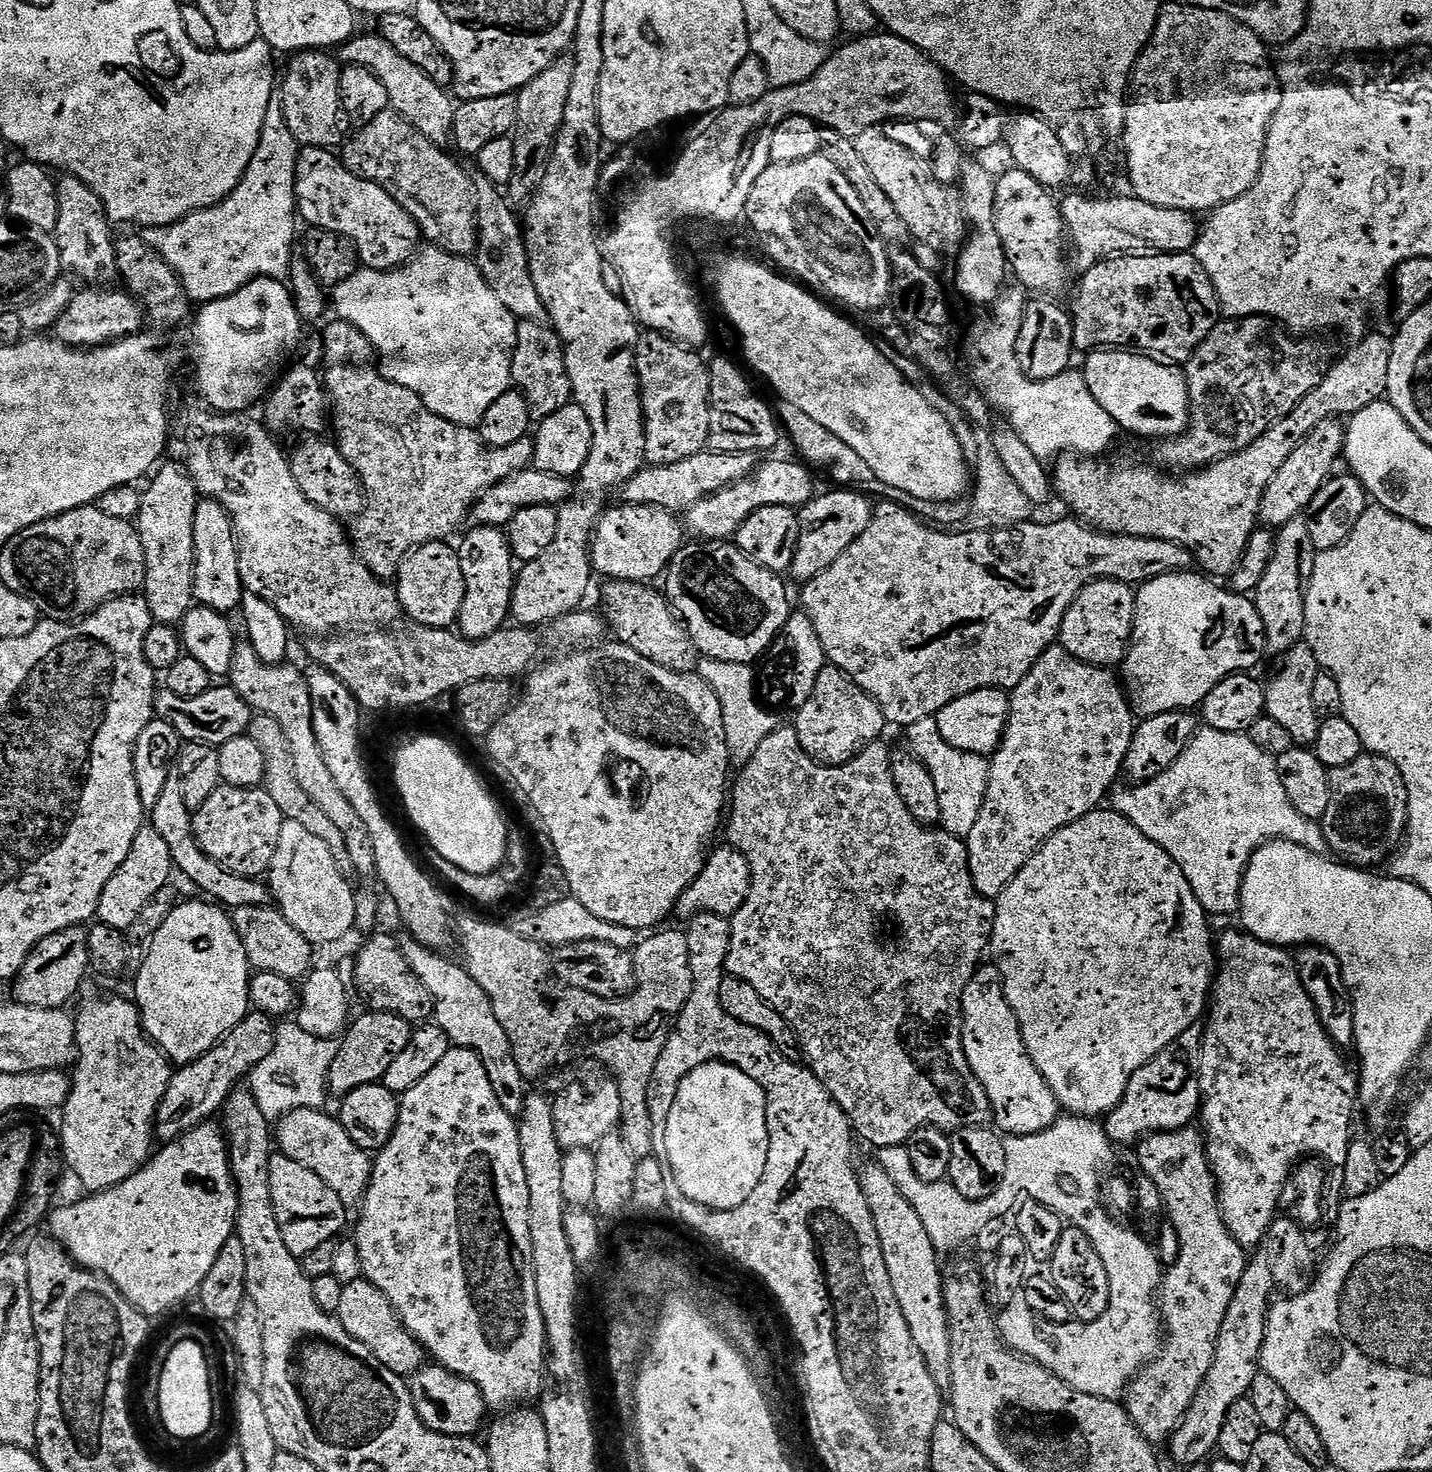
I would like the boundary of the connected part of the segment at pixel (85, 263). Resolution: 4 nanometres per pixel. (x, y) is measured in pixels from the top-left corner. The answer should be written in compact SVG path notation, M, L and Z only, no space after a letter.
M67 174L59 177L56 193L58 194L58 226L54 239L60 251L60 267L69 277L77 281L85 280L88 286L108 286L113 279L117 279L116 246L117 241L112 240L112 228L104 204L76 176Z

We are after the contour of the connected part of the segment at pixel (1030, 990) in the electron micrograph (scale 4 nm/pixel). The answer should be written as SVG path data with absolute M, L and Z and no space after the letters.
M1115 810L1104 811L1086 814L1055 832L1029 858L1026 866L1022 866L1022 870L1008 884L1008 889L995 901L996 917L990 945L991 955L997 956L995 959L1004 979L1004 993L1018 1018L1022 1038L1034 1066L1038 1066L1050 1090L1054 1090L1056 1101L1065 1113L1089 1118L1100 1118L1112 1112L1122 1094L1126 1094L1126 1086L1132 1075L1142 1070L1142 1066L1170 1046L1178 1034L1185 1032L1205 1015L1214 983L1214 969L1218 964L1214 932L1212 936L1208 929L1209 917L1198 898L1194 898L1194 890L1190 890L1190 882L1186 882L1186 874L1182 874L1178 862L1174 862L1174 858L1170 858L1162 846L1150 842L1150 838L1146 838L1146 834L1142 834L1142 830L1138 830L1138 826L1131 824L1125 816Z

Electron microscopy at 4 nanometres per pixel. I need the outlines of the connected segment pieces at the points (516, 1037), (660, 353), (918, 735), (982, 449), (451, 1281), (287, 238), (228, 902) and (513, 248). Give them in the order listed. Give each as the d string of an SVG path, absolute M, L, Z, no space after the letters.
M468 916L454 928L458 944L460 940L460 952L464 955L462 964L489 998L495 1017L502 1024L510 1040L514 1061L518 1064L525 1081L532 1082L539 1076L546 1075L551 1068L574 1059L576 1052L586 1052L582 1054L603 1063L620 1087L622 1135L637 1160L645 1160L654 1152L654 1129L650 1122L650 1106L646 1106L646 1094L650 1090L650 1078L654 1078L654 1066L658 1066L658 1054L662 1054L668 1034L674 1027L674 1021L692 993L692 967L687 935L683 931L660 931L664 930L656 930L645 935L648 937L645 940L643 937L635 945L636 989L625 1000L603 1000L586 990L561 984L554 978L549 949L538 941L523 937L516 932L515 927L507 928L506 925L495 924L492 920L475 920L474 917Z
M645 331L641 335L636 347L636 377L640 383L640 401L644 407L644 433L646 434L646 450L644 451L645 461L649 465L669 464L670 462L682 462L682 458L690 458L694 454L705 451L708 448L708 435L710 434L710 374L708 364L699 356L699 351L685 346L674 339L661 336L658 332Z
M922 718L922 722L907 725L906 732L907 747L927 766L930 778L934 778L934 786L938 786L938 802L942 802L940 824L943 831L966 838L970 830L974 830L974 822L978 822L978 814L986 798L989 761L978 754L963 752L947 744L934 718Z
M956 404L946 408L946 412L967 463L974 469L975 479L976 476L980 479L976 493L974 493L975 488L971 493L972 505L968 508L968 516L961 518L959 527L966 532L990 532L998 528L1014 528L1018 524L1025 523L1031 517L1028 515L1034 512L1034 505L1030 502L1030 498L1026 498L1026 494L1022 494L1014 478L1010 478L1009 471L1002 464L1002 458L998 458L998 450L994 450L992 441L993 433L987 432L984 428L975 428L971 418Z
M453 1047L446 1054L446 1058L442 1058L442 1062L438 1062L438 1066L434 1066L434 1070L430 1070L430 1074L426 1074L426 1078L422 1078L422 1082L418 1082L418 1086L414 1086L408 1092L403 1093L399 1097L400 1102L400 1117L396 1123L394 1134L390 1138L390 1142L386 1142L386 1146L381 1148L379 1152L375 1153L374 1163L372 1166L372 1177L368 1183L368 1189L364 1195L362 1203L359 1205L360 1211L360 1225L356 1228L354 1234L354 1241L358 1250L358 1258L361 1259L361 1270L363 1272L363 1279L371 1282L371 1284L387 1298L392 1304L392 1310L400 1318L401 1324L407 1330L409 1335L413 1337L424 1349L429 1357L432 1356L437 1365L442 1368L448 1368L454 1374L466 1378L470 1382L474 1382L474 1386L478 1386L478 1390L482 1390L484 1401L488 1403L489 1409L496 1410L496 1408L504 1408L500 1410L508 1410L516 1404L519 1400L528 1400L531 1396L539 1397L540 1383L543 1382L544 1376L546 1380L546 1357L549 1355L548 1350L548 1327L544 1325L542 1318L542 1310L538 1306L538 1286L534 1283L534 1250L530 1242L530 1186L526 1186L526 1170L522 1166L522 1150L520 1149L520 1129L517 1121L502 1108L501 1103L498 1102L498 1097L494 1094L494 1089L490 1084L490 1077L486 1074L486 1068L483 1066L482 1058L477 1052L469 1048Z
M274 94L266 106L258 150L254 150L254 158L250 158L250 166L235 190L214 206L143 233L144 243L176 271L189 301L208 304L234 294L251 280L284 280L289 275L294 259L292 239L298 225L296 160L300 149L290 134L282 98Z
M173 771L166 782L166 787L163 788L162 794L158 798L158 802L150 809L150 827L158 830L158 834L162 834L162 839L165 840L166 846L170 849L173 869L179 875L181 872L198 891L205 892L205 894L200 894L207 897L209 901L215 902L225 909L235 910L242 906L268 904L270 888L263 879L234 874L204 853L202 846L198 846L198 838L192 829L192 818L193 813L182 799L180 775Z
M477 175L472 180L472 191L476 194L476 269L482 274L486 286L494 290L502 306L506 306L506 310L510 310L517 321L543 321L546 316L544 303L542 298L538 298L538 286L534 286L534 278L530 278L530 262L517 209L509 203L505 193L484 175Z

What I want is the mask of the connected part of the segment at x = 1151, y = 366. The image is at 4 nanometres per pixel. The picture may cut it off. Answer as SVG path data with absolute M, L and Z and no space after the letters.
M1097 350L1087 357L1088 360L1082 365L1082 371L1086 378L1086 386L1090 386L1090 394L1094 394L1094 398L1098 398L1098 406L1102 406L1102 410L1106 410L1106 414L1110 414L1110 418L1114 418L1117 429L1133 432L1136 436L1153 436L1153 441L1160 442L1165 438L1174 436L1183 436L1188 429L1188 383L1184 377L1183 371L1179 367L1173 366L1168 362L1161 362L1159 359L1153 358L1147 354L1137 354L1132 350Z

